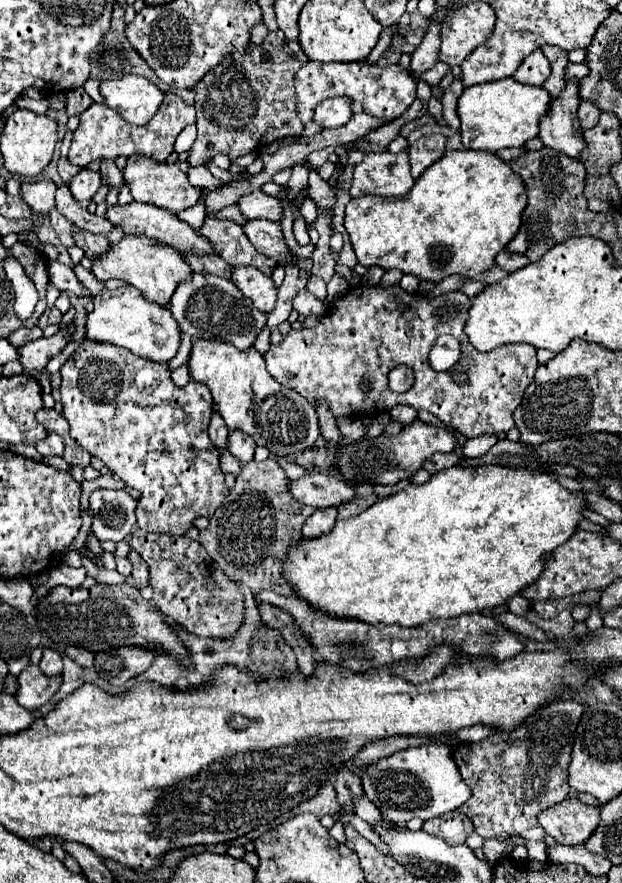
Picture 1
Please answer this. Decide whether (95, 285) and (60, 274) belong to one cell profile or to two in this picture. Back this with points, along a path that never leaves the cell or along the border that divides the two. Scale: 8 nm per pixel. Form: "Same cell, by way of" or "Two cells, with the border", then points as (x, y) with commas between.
Two cells, with the border (72, 267), (75, 276), (77, 276), (79, 282), (81, 282), (81, 284), (83, 284), (83, 286), (85, 286), (87, 290), (89, 290), (90, 295)

